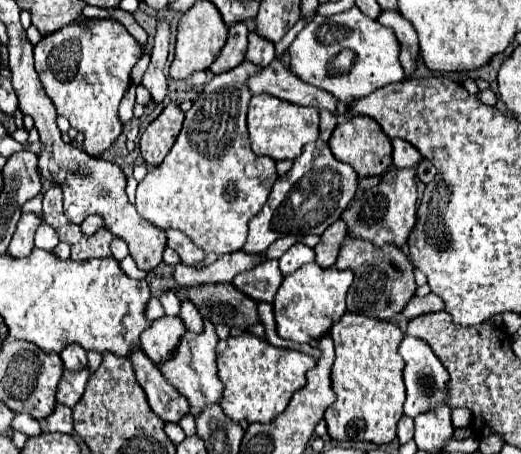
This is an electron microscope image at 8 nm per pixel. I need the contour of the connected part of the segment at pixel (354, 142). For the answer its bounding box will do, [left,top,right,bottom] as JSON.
[329,115,393,177]

